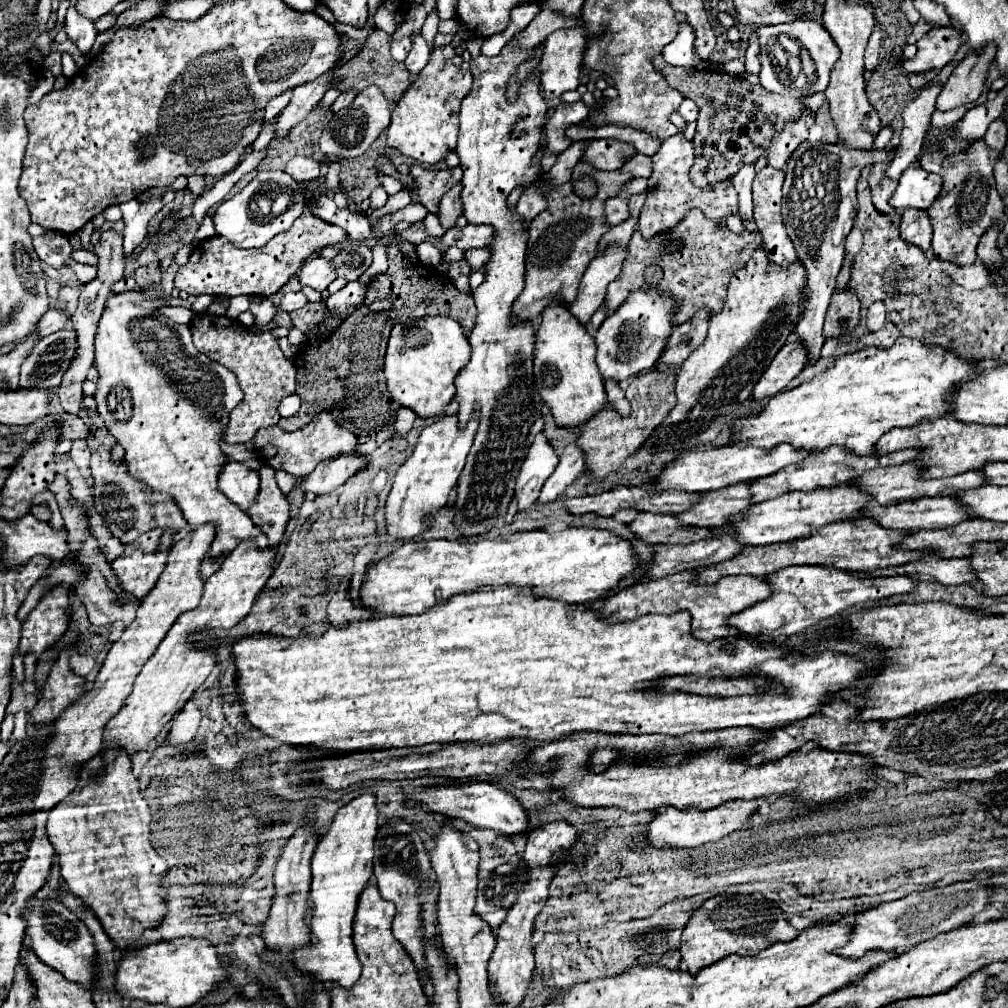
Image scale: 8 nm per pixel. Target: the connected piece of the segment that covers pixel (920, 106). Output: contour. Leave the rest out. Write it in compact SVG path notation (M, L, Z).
M928 86L902 110L904 128L900 134L900 144L896 148L894 158L890 160L890 164L886 168L886 176L890 180L898 180L900 174L912 162L918 160L938 94L940 94L940 86Z

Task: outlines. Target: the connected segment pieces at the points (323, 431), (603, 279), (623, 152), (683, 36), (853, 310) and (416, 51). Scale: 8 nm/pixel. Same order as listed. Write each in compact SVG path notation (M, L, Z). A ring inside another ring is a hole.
M320 414L310 424L302 426L300 430L294 430L294 432L284 432L280 426L272 426L272 428L262 428L254 436L254 452L260 458L260 462L274 470L286 470L286 472L294 474L296 478L308 476L320 462L324 462L328 458L336 458L340 454L350 454L356 448L356 444L358 444L356 436L342 430L340 426L336 426L336 422L332 420L330 414Z
M608 248L604 252L598 252L598 256L588 264L588 270L580 280L576 300L566 306L580 324L586 324L602 306L608 284L620 274L624 252L626 248Z
M586 140L580 162L596 170L618 170L628 156L636 154L636 148L618 140Z
M682 22L678 26L678 34L676 38L664 46L662 50L662 56L668 64L672 66L684 66L684 68L696 68L698 64L702 66L710 66L712 62L710 60L702 60L696 50L694 50L694 40L696 40L696 34L692 30L692 26L688 22Z
M842 290L832 294L832 302L826 312L826 322L824 322L824 336L834 338L834 336L846 336L852 334L854 328L858 326L860 320L860 300L854 292Z
M416 36L412 40L412 50L406 56L406 60L404 60L406 68L410 70L412 76L418 76L420 70L428 64L428 58L430 58L430 46L426 44L426 40L422 36Z

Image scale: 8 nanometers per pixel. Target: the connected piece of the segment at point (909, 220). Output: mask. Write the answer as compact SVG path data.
M906 210L902 214L900 236L902 236L902 240L906 240L906 242L922 248L924 252L928 252L930 250L932 228L930 228L926 210Z

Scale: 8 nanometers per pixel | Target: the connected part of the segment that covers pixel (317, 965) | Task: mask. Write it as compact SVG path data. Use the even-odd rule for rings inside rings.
M360 794L358 798L344 804L328 832L320 836L316 852L312 858L312 886L310 886L310 946L302 948L294 956L298 970L314 974L318 982L330 988L330 982L340 986L352 986L360 976L360 962L352 944L352 918L354 908L360 896L360 890L366 886L372 876L372 858L374 858L374 838L378 830L378 808L374 794Z

